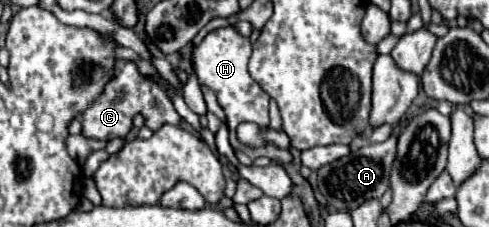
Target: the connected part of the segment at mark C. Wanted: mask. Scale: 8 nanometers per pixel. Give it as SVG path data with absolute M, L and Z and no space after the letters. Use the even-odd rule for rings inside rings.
M125 62L123 68L105 84L105 90L99 98L93 100L93 104L81 114L83 130L81 134L85 138L93 140L113 140L113 138L125 138L133 128L133 118L141 114L145 118L145 126L153 132L159 130L163 124L181 126L183 118L177 114L173 100L167 96L167 90L155 82L143 76L135 62Z

